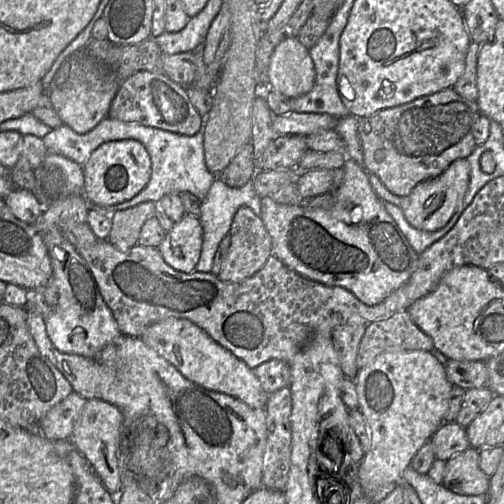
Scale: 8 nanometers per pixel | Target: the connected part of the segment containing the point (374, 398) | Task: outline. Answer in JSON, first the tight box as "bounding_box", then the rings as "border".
{"bounding_box":[355,350,453,491],"border":[[[423,350],[410,351],[387,351],[378,355],[369,365],[359,369],[355,378],[355,386],[359,401],[359,410],[365,417],[371,433],[371,447],[364,456],[358,468],[358,480],[363,491],[378,491],[390,483],[399,485],[402,482],[405,469],[410,466],[412,459],[419,449],[436,433],[436,431],[445,422],[445,416],[449,409],[449,399],[453,384],[447,379],[445,366],[442,365],[434,355],[434,352]]]}

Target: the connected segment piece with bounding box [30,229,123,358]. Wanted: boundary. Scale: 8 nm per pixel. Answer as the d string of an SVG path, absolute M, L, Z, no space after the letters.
M60 229L43 230L41 236L50 256L52 275L44 287L30 291L31 305L41 312L48 337L59 351L96 358L107 344L123 334L87 262L63 232Z

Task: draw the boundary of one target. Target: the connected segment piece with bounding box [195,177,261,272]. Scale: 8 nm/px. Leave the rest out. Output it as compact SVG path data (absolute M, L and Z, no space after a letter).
M217 177L202 200L198 216L203 227L203 243L199 261L195 267L199 272L211 272L217 248L223 237L230 231L233 217L241 206L247 206L261 217L261 197L255 192L253 178L241 187L230 187Z

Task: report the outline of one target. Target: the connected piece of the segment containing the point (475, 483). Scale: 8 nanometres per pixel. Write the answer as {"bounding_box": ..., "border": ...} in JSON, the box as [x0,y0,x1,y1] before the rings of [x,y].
{"bounding_box":[443,447,488,495],"border":[[[469,447],[446,461],[443,486],[460,495],[484,495],[488,477],[479,467],[479,450]]]}

